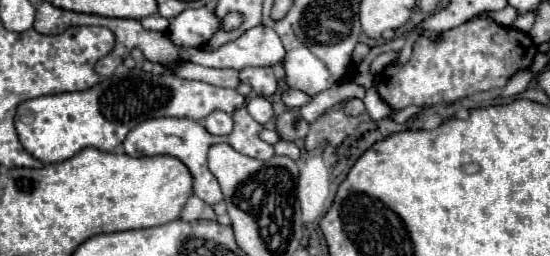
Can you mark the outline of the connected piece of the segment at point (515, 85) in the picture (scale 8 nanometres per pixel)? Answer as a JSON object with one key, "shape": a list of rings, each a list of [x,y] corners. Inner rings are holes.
{"shape":[[[519,70],[519,72],[515,72],[511,78],[509,78],[509,82],[505,84],[505,88],[503,88],[503,92],[499,94],[499,96],[503,96],[503,98],[507,98],[507,96],[515,96],[515,94],[519,94],[519,92],[523,92],[525,88],[527,88],[527,84],[531,82],[531,72],[529,70]]]}

